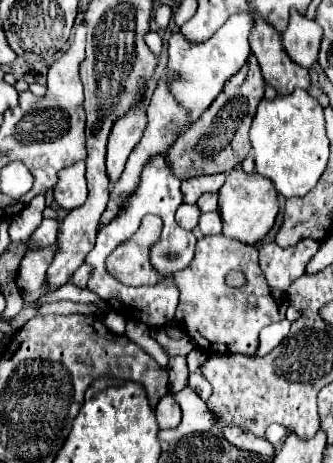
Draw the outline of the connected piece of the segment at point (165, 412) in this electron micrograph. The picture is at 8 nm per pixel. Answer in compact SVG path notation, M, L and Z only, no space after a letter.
M163 395L161 401L155 407L155 415L157 415L157 423L161 429L171 429L177 427L181 421L181 409L179 403L173 399L173 395Z

